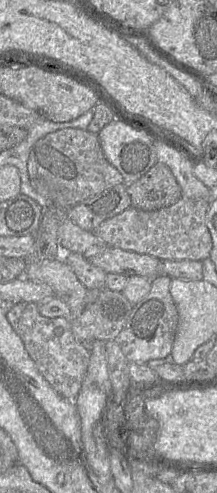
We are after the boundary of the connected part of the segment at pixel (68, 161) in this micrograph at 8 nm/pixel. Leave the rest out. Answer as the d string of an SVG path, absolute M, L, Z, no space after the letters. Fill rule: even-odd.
M76 128L57 130L37 140L29 152L27 171L32 188L64 209L124 183L121 173L106 160L98 134Z

